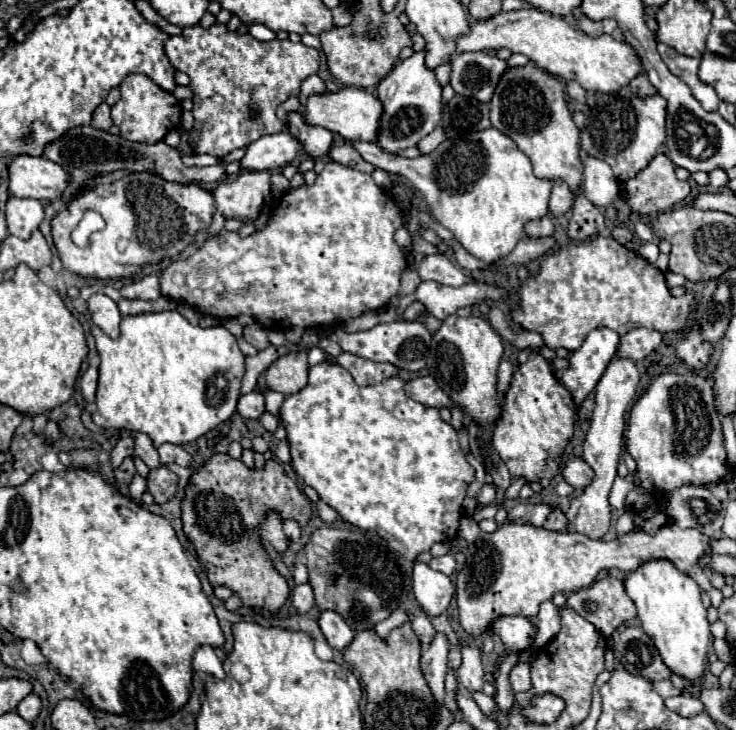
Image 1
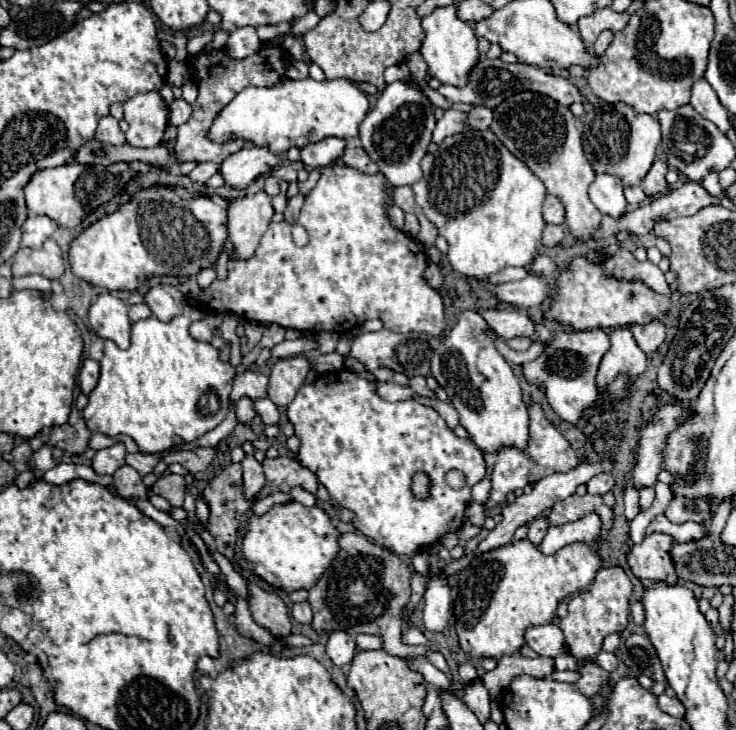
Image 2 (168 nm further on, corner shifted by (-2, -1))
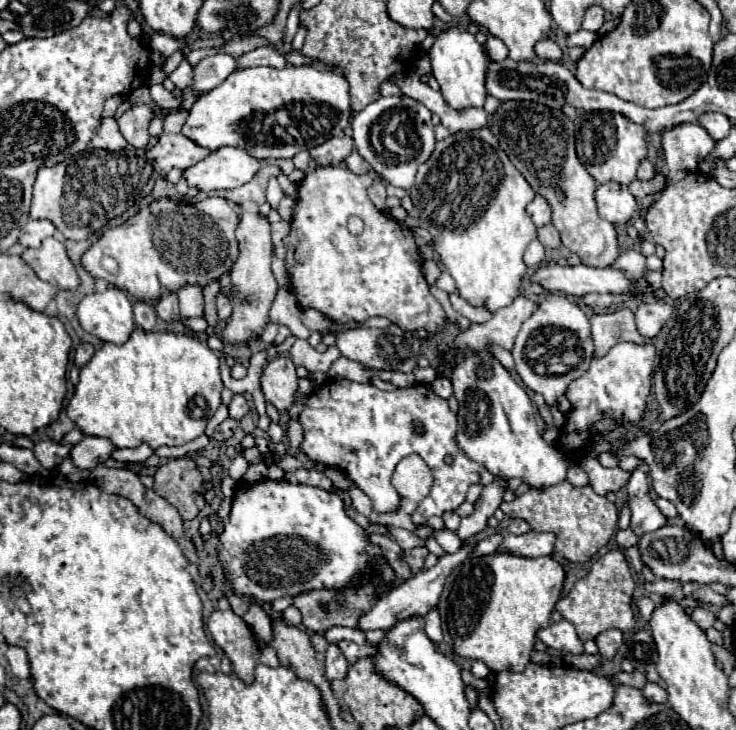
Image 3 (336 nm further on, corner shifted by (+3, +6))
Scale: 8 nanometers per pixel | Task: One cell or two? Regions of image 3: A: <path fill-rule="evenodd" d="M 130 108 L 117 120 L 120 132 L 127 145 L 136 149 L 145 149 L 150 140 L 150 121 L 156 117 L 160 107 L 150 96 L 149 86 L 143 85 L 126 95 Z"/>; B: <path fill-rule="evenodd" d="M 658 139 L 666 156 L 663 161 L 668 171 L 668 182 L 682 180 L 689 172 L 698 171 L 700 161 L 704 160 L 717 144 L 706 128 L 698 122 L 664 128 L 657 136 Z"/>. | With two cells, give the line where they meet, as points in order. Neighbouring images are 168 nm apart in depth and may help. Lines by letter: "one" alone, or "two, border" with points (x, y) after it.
A: one
B: one

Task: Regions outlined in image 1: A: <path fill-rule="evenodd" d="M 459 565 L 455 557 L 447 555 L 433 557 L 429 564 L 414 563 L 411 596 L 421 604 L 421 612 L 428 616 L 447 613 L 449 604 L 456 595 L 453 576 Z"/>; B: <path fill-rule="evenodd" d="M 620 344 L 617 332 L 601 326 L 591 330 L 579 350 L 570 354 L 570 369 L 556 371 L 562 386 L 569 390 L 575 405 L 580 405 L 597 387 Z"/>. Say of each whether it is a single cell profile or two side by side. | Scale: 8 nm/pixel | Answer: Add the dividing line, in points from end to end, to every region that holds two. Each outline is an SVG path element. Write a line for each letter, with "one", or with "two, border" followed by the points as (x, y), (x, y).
A: two, border (428, 565), (440, 571), (452, 578)
B: one

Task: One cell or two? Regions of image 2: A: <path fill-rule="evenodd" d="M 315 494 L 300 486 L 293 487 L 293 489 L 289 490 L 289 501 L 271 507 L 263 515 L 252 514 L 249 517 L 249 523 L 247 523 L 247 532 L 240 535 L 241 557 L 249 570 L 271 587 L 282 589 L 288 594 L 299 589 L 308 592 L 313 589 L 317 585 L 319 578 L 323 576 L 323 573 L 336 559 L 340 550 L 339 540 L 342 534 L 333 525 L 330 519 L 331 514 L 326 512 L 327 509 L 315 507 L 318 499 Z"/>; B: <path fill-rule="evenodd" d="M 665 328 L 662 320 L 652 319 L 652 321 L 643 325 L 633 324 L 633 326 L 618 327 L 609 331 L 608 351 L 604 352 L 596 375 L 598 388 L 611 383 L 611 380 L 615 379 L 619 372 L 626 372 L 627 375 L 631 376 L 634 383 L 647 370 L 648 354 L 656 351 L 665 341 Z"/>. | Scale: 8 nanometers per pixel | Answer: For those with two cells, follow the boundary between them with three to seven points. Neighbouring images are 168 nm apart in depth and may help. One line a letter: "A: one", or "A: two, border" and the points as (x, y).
A: two, border (290, 500), (294, 499), (307, 506), (314, 506)
B: two, border (630, 326), (634, 341), (647, 354)

